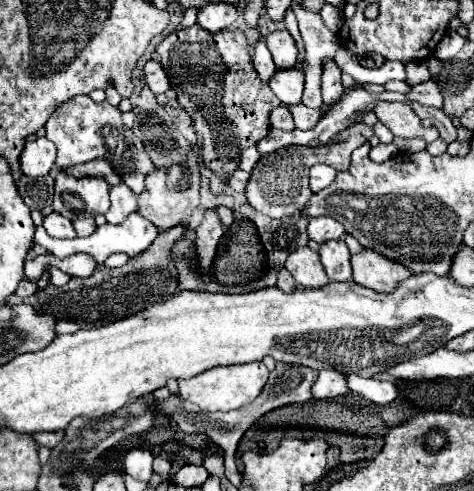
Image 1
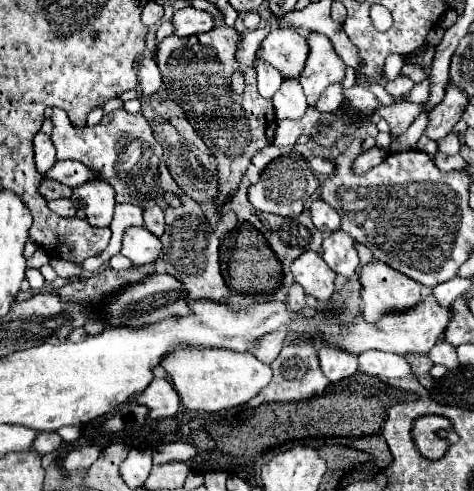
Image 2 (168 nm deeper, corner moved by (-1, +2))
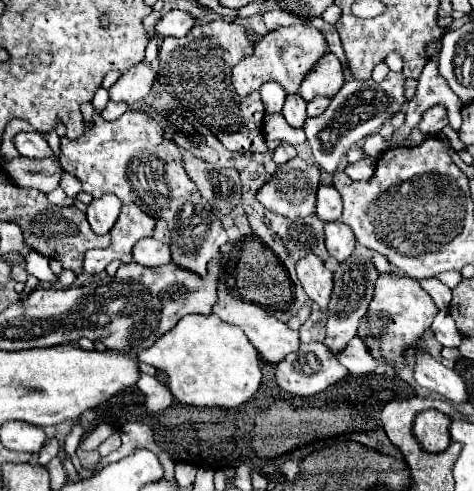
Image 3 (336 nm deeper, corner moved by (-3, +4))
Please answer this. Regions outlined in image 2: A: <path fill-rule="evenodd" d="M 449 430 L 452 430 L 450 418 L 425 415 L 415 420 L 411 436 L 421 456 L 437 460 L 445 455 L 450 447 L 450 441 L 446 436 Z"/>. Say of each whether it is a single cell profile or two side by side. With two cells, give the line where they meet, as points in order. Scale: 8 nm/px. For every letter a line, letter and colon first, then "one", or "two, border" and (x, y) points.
A: one

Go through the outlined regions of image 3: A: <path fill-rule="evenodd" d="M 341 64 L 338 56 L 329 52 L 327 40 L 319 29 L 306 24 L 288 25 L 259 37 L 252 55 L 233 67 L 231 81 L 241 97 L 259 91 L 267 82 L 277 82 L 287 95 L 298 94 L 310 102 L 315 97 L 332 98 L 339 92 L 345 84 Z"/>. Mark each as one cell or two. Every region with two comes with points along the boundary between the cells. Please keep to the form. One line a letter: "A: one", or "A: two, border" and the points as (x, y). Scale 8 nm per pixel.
A: two, border (328, 52), (301, 81), (298, 93)

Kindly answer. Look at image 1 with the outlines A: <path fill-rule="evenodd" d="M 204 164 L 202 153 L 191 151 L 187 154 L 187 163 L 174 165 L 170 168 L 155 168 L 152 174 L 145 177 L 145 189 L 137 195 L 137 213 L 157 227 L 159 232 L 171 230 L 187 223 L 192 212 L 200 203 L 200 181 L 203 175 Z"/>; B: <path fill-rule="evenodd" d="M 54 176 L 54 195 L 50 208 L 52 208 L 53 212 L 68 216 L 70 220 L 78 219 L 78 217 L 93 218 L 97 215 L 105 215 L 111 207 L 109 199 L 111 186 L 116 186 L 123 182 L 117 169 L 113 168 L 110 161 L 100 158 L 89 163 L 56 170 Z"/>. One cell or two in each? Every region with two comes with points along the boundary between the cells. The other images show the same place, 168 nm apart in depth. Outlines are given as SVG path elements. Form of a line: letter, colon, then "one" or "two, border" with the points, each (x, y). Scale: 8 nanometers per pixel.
A: one
B: two, border (63, 169), (75, 178), (100, 177), (111, 185)

